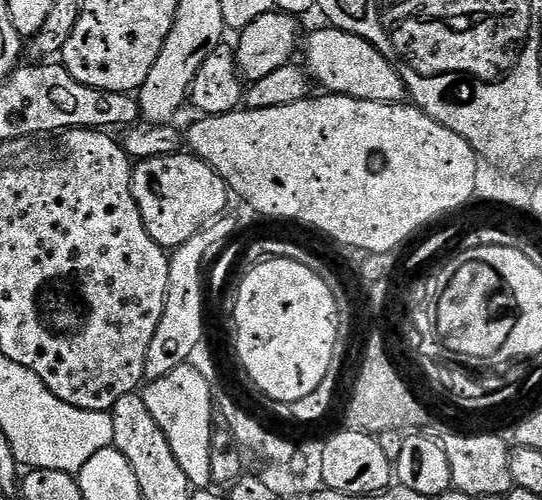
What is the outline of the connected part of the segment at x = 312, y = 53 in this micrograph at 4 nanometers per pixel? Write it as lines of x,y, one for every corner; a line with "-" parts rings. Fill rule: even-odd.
325,26
310,37
305,37
305,67
311,77
323,84
327,93
351,96
357,100
371,100
381,104
400,104
407,99
406,84
394,67
362,36
342,28

